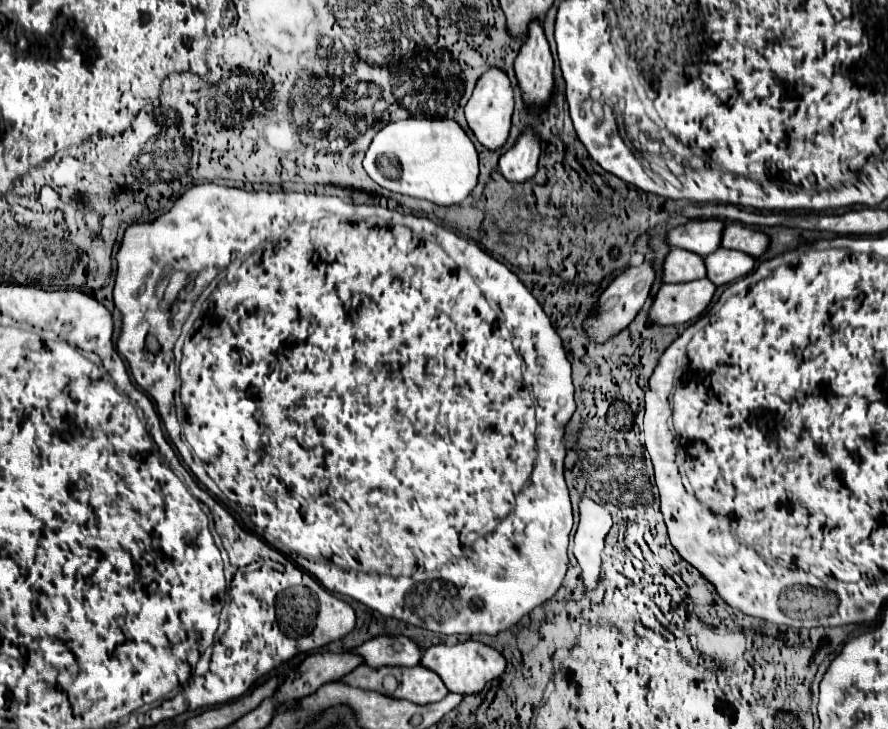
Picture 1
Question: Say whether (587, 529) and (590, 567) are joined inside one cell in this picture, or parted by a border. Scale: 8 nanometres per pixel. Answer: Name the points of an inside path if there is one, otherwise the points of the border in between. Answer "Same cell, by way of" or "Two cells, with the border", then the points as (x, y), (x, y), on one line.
Same cell, by way of (591, 548)

